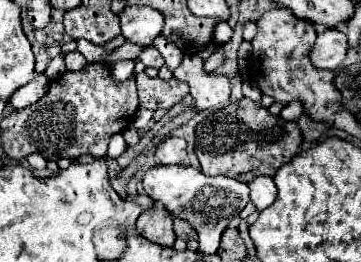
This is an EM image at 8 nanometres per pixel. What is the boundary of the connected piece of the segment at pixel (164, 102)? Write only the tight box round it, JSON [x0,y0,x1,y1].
[136,73,188,109]

